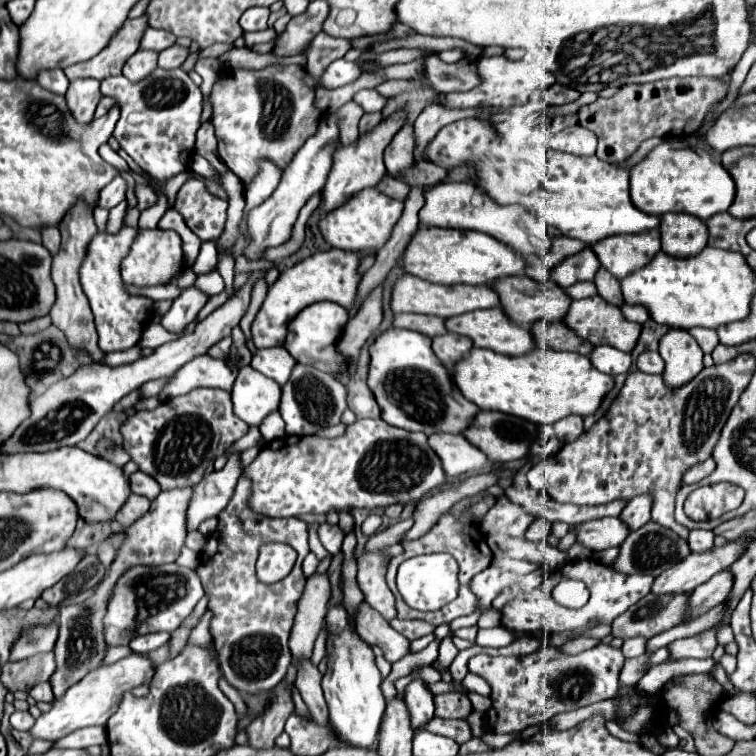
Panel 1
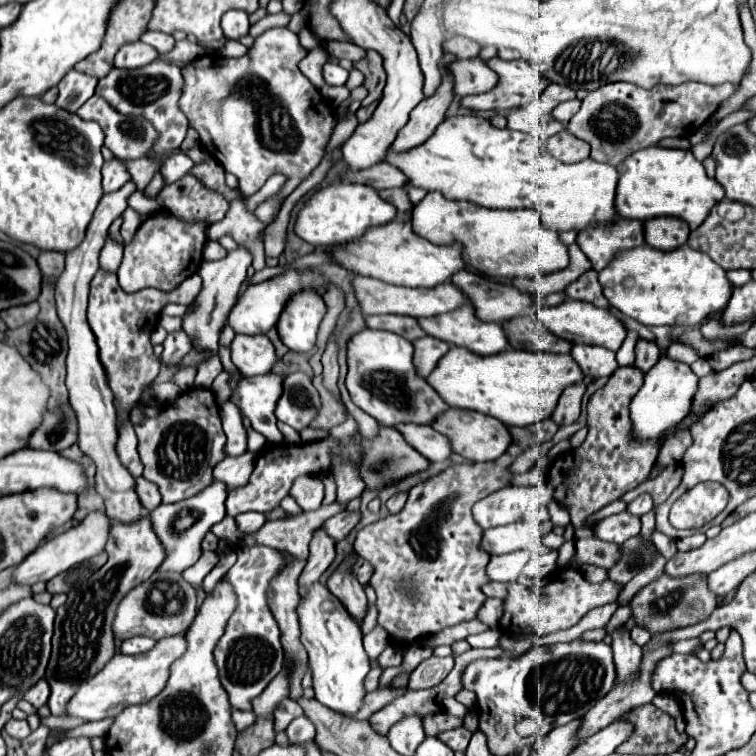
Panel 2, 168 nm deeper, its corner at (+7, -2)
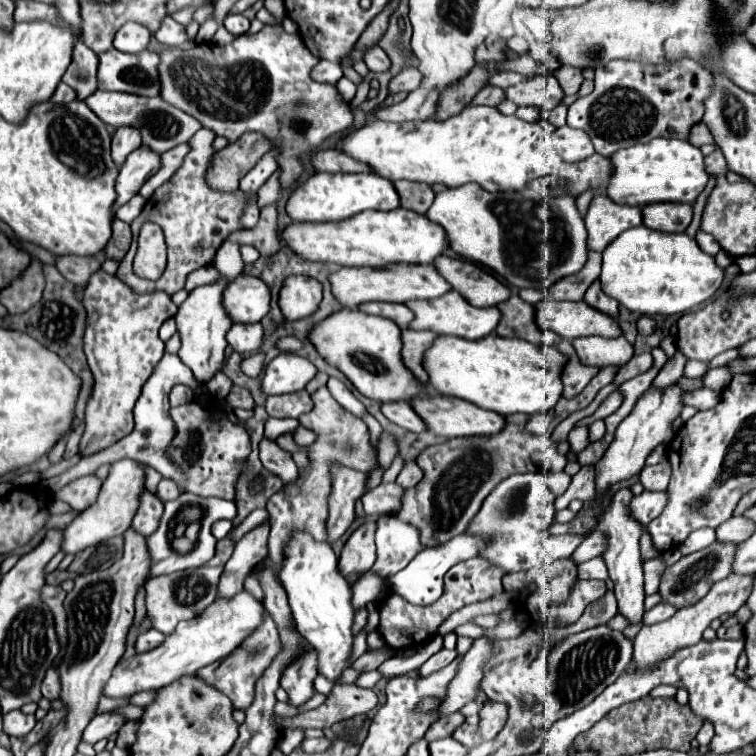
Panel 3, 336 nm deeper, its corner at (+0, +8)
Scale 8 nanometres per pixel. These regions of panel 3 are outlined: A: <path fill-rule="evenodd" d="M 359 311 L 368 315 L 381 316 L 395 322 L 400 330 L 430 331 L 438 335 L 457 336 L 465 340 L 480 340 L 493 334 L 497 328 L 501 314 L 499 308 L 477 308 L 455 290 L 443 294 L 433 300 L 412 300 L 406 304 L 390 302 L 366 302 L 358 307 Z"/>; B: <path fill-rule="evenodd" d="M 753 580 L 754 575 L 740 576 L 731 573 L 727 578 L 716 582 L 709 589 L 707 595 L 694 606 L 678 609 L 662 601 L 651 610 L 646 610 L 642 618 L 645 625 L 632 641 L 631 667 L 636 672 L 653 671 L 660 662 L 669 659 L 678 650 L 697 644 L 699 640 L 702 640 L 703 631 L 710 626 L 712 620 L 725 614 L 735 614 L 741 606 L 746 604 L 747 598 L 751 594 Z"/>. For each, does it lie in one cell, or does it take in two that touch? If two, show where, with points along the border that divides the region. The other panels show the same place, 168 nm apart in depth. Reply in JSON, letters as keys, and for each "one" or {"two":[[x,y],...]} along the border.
{"A":{"two":[[405,305],[413,313],[413,318],[409,322],[410,328]]},"B":{"two":[[677,608],[671,617],[651,625],[644,625]]}}

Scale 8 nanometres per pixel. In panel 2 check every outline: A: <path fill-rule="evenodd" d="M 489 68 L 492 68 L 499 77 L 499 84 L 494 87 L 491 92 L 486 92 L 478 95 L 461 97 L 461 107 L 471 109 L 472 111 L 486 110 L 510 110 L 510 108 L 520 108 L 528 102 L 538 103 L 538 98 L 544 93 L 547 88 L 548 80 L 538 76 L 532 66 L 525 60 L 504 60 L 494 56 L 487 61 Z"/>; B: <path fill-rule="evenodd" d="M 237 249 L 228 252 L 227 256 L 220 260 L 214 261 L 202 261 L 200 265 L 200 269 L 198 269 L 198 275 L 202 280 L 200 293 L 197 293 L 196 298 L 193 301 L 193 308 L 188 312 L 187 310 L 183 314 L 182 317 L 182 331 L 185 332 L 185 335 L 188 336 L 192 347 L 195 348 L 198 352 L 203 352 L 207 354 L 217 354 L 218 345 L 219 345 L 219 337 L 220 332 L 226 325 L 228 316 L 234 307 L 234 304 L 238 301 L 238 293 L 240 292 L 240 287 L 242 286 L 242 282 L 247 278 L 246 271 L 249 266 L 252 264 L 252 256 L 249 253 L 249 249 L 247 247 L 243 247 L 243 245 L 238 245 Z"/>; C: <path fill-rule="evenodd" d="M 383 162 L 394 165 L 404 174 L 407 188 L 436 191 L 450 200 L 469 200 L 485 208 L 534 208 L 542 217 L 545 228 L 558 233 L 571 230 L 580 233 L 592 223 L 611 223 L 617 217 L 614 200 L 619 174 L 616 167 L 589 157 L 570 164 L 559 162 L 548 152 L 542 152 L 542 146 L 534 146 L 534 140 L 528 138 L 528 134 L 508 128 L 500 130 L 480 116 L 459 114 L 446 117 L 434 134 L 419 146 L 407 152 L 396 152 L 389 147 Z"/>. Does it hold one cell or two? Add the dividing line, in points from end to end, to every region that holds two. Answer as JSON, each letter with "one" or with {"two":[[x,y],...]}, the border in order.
{"A":"one","B":"one","C":"one"}

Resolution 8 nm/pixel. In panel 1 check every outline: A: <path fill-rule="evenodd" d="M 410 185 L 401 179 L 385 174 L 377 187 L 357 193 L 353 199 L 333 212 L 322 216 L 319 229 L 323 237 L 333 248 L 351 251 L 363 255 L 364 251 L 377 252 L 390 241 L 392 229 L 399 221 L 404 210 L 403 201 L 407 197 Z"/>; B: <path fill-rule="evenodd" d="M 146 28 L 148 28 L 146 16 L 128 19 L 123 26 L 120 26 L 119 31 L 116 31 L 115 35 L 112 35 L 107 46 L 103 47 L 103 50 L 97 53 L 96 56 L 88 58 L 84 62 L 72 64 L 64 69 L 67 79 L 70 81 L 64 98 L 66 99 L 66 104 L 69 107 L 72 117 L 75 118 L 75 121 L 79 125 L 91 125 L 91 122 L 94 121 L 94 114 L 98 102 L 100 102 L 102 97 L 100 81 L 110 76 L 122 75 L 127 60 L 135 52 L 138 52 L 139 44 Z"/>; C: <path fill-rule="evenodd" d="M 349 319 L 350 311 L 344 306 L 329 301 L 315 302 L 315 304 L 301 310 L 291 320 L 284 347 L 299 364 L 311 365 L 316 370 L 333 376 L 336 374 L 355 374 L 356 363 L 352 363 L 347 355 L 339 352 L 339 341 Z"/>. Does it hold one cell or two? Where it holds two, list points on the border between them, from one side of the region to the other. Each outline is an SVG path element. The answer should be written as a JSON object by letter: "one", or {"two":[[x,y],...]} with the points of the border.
{"A":{"two":[[375,188],[386,195],[402,201]]},"B":{"two":[[100,80],[79,78],[70,81]]},"C":"one"}

